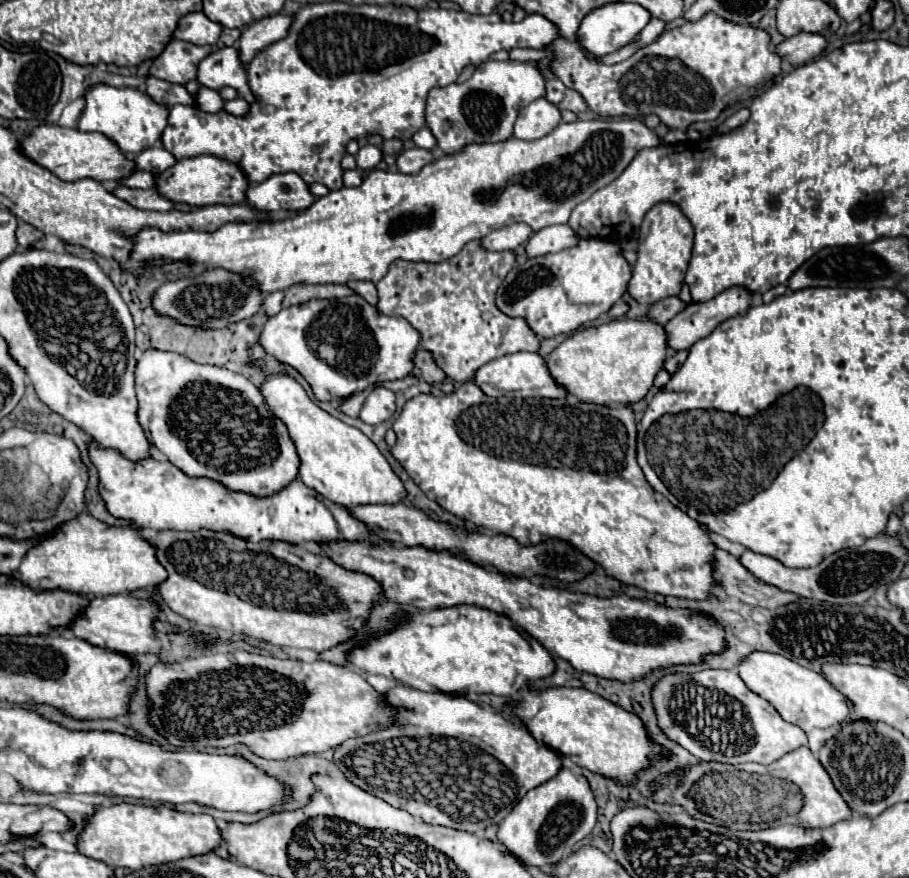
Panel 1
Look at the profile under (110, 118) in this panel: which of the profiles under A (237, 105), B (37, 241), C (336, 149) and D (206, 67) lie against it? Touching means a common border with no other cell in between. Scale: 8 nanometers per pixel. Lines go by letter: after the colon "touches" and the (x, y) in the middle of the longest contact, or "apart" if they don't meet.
A: apart
B: apart
C: touches (166, 125)
D: apart

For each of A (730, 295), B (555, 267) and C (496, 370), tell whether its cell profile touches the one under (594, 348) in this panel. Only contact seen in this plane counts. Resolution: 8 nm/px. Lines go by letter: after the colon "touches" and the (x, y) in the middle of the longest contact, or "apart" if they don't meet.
A: touches (666, 336)
B: touches (581, 327)
C: touches (552, 378)

